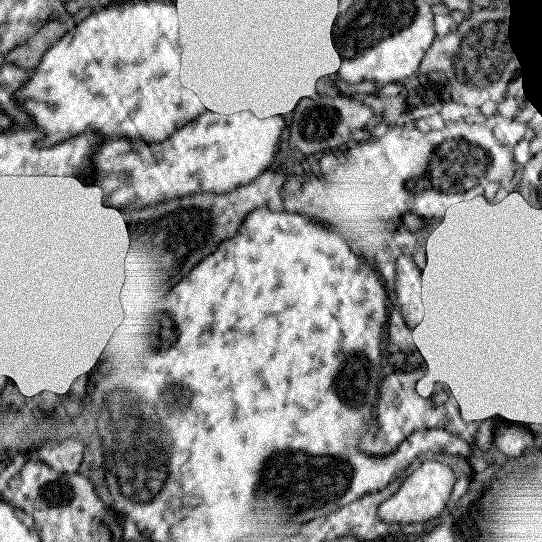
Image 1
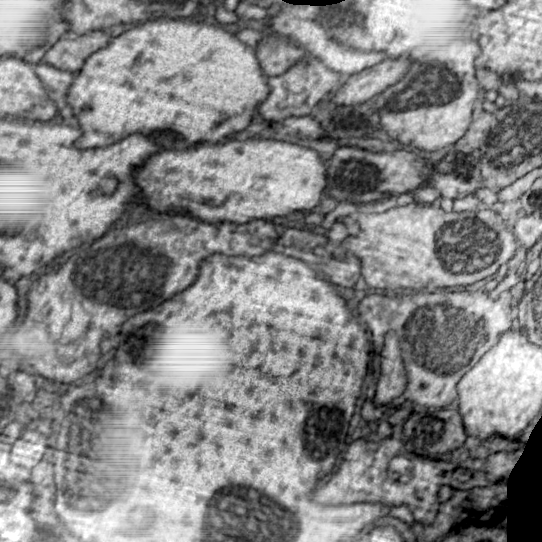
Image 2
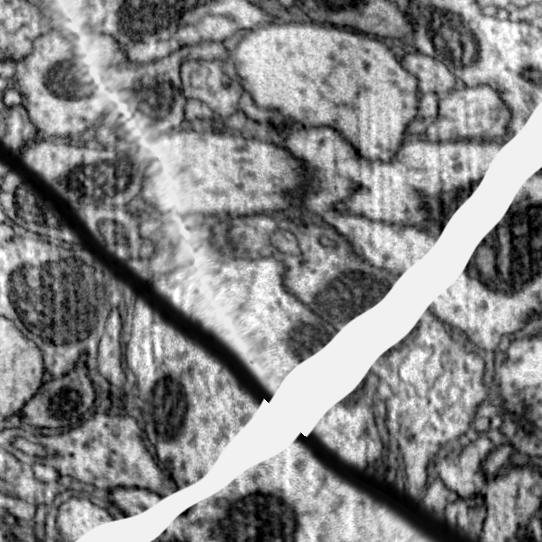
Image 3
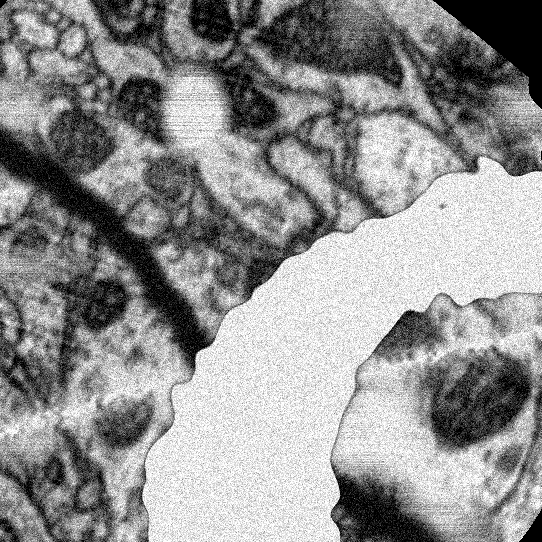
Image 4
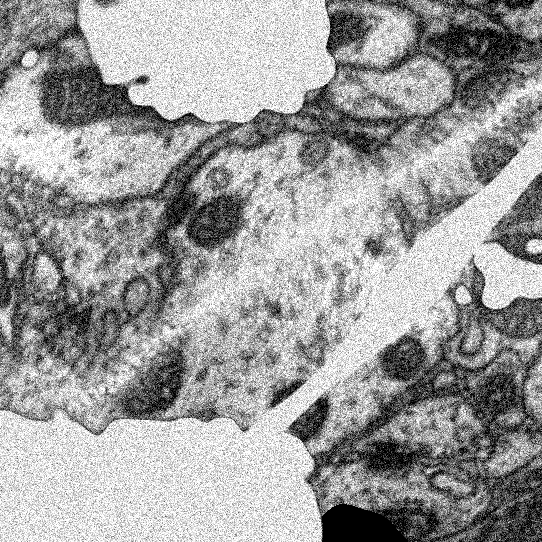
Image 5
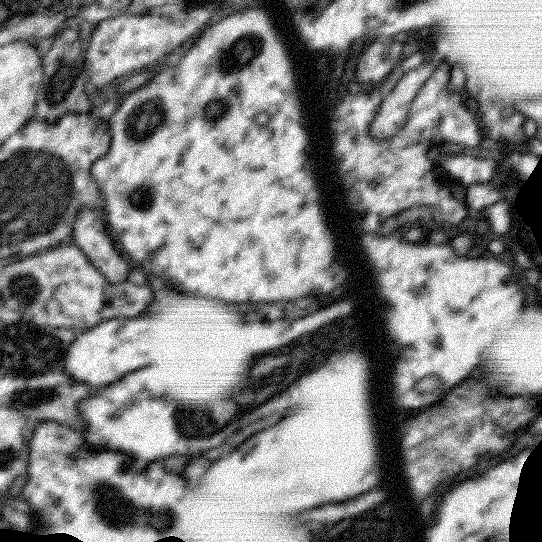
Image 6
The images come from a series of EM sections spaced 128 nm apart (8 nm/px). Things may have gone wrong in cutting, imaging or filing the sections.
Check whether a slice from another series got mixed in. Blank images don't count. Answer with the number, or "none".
none

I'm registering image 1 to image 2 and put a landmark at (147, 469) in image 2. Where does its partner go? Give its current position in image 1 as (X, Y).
(188, 448)

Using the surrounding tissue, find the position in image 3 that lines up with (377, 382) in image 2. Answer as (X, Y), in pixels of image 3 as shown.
(118, 349)

